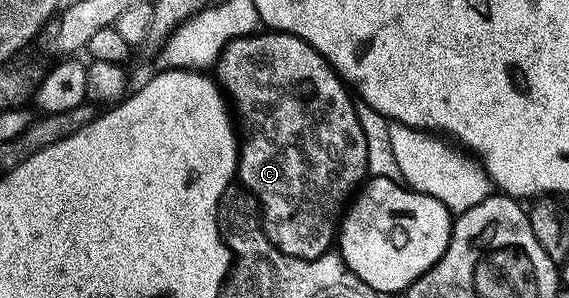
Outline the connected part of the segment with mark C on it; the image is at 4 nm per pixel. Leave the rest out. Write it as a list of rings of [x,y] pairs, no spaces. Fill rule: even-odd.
[[[268,29],[263,33],[243,35],[224,46],[214,64],[214,72],[216,71],[214,79],[221,92],[230,100],[235,114],[237,111],[240,114],[241,121],[252,130],[245,139],[243,136],[238,147],[238,179],[244,182],[245,189],[260,202],[260,211],[264,214],[263,234],[288,258],[301,261],[316,261],[319,255],[327,253],[328,246],[331,243],[333,246],[334,236],[338,231],[338,220],[342,215],[342,208],[349,202],[353,192],[365,182],[366,174],[364,175],[364,170],[368,167],[368,139],[364,136],[364,127],[360,124],[360,115],[356,112],[355,105],[352,104],[353,96],[350,94],[344,80],[336,74],[332,64],[316,48],[299,39],[297,35],[285,35],[279,29]]]

